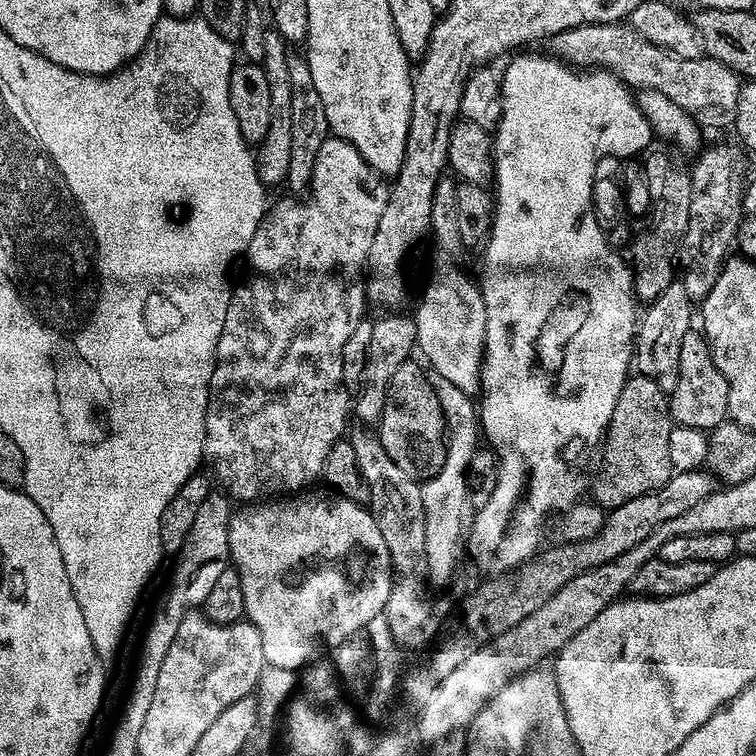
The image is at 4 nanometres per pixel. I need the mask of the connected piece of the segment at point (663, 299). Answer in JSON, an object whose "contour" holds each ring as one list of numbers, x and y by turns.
{"contour":[[674,282,643,309,636,326,634,368,639,375,652,378,664,392,672,393,678,382,678,354,682,354,682,338,694,324,694,301,686,294,683,282]]}

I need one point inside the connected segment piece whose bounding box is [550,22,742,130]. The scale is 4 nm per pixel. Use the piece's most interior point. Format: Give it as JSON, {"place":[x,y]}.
{"place":[707,89]}

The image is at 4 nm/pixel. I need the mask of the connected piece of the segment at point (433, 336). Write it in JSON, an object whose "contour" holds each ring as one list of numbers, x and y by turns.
{"contour":[[440,260,424,284,424,293,414,311,416,348,428,359,427,367,454,382,466,394,479,393,480,370,484,366,486,310,477,281,460,268]]}

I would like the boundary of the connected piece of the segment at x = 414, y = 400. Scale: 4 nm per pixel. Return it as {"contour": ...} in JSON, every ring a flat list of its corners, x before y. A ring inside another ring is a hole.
{"contour":[[409,358,394,370,394,378,390,378,388,383,386,406,380,415,378,435,386,454,390,454,406,474,427,478,435,476,436,469,444,465,446,425,429,373,421,368,415,364,415,359]]}

